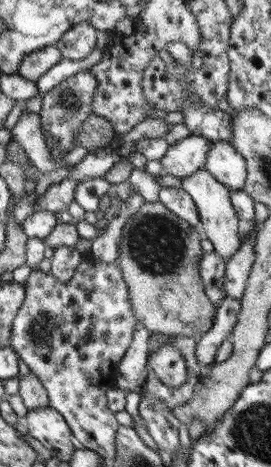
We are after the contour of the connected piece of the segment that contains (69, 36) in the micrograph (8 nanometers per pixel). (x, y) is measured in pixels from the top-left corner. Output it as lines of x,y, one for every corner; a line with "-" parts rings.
77,23
62,35
56,47
62,53
63,58
82,61
95,51
96,41
98,41
97,32
91,23

